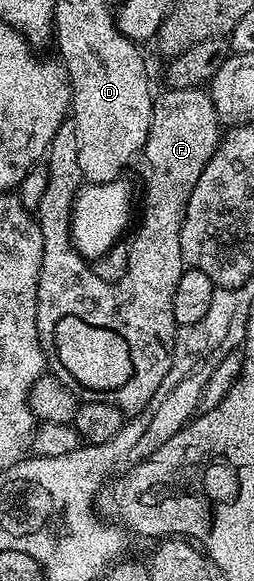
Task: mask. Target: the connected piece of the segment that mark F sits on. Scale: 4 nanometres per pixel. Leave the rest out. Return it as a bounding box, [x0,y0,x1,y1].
[36,88,224,415]

